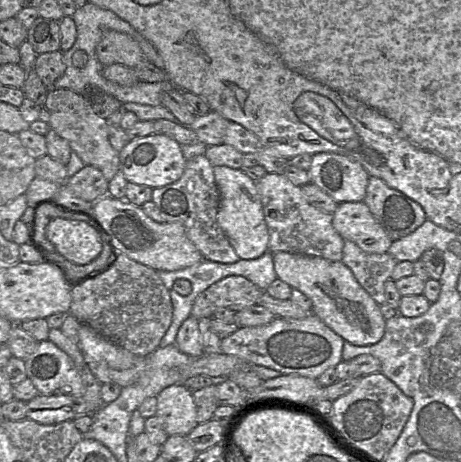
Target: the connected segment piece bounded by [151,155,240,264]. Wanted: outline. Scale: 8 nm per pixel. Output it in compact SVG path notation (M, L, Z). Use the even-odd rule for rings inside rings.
M205 155L187 160L183 174L176 182L154 188L151 201L159 208L164 222L178 222L184 226L189 240L201 252L204 259L223 264L235 263L240 259L217 223L220 194L213 166Z

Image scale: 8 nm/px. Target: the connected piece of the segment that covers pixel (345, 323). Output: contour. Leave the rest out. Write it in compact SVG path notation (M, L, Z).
M289 252L273 254L277 278L306 295L312 302L312 314L319 318L344 341L354 346L379 342L385 332L385 322L379 305L369 296L341 261Z

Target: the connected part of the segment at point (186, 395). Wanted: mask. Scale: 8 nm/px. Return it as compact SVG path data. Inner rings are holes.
M182 384L170 385L157 395L156 416L169 436L187 436L198 425L192 393Z

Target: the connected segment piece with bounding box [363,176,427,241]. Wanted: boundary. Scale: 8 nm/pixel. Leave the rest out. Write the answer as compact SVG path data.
M369 177L363 201L393 241L412 233L427 220L417 202L378 177Z

